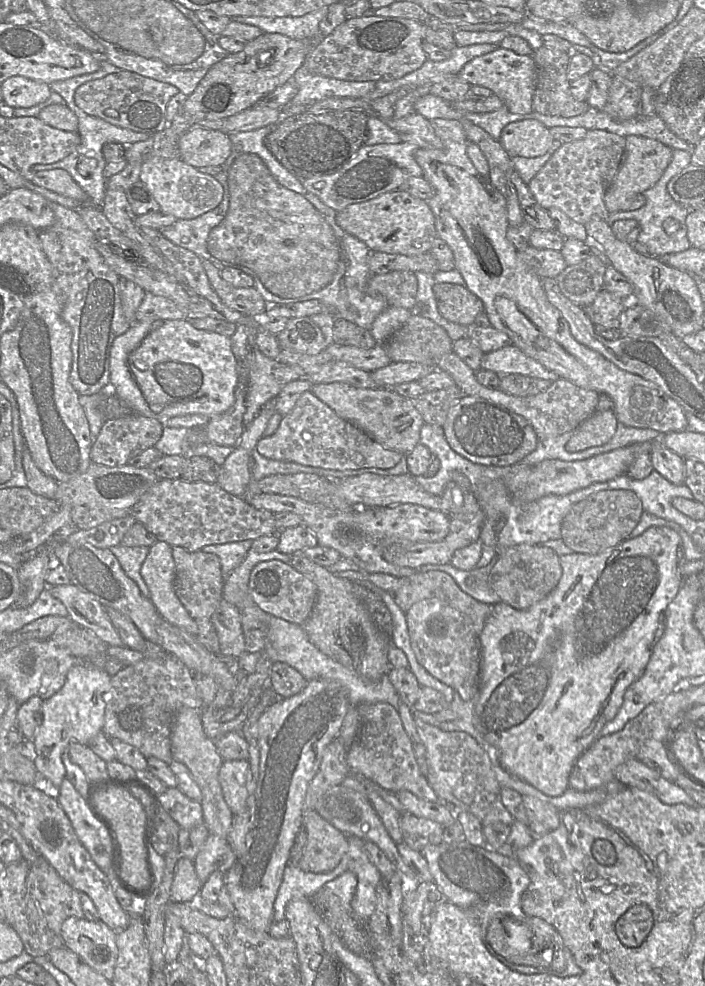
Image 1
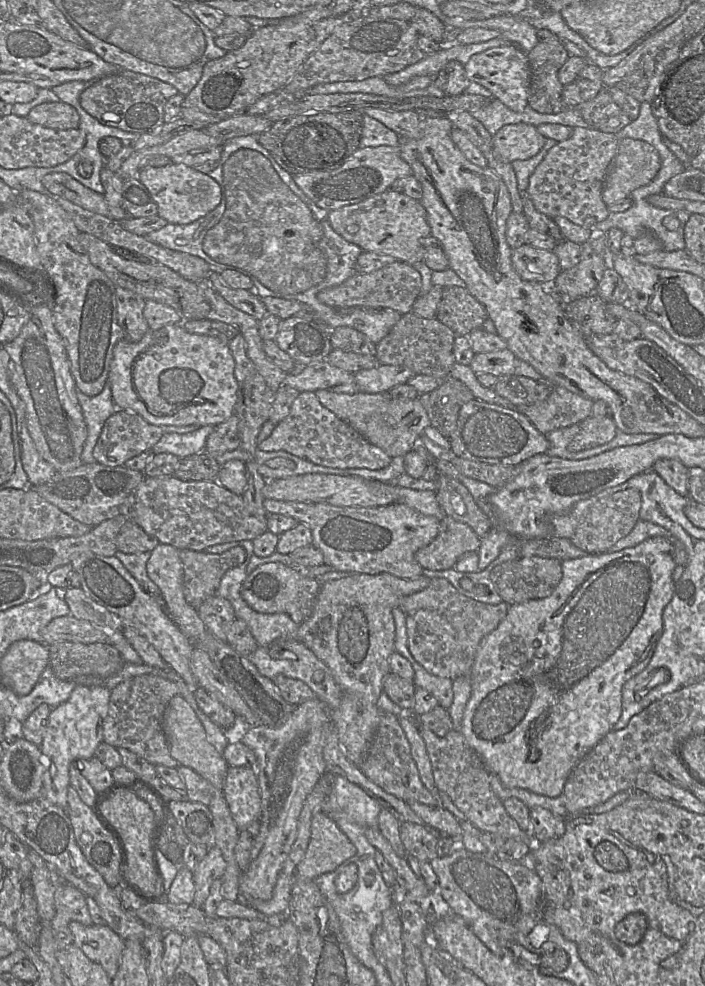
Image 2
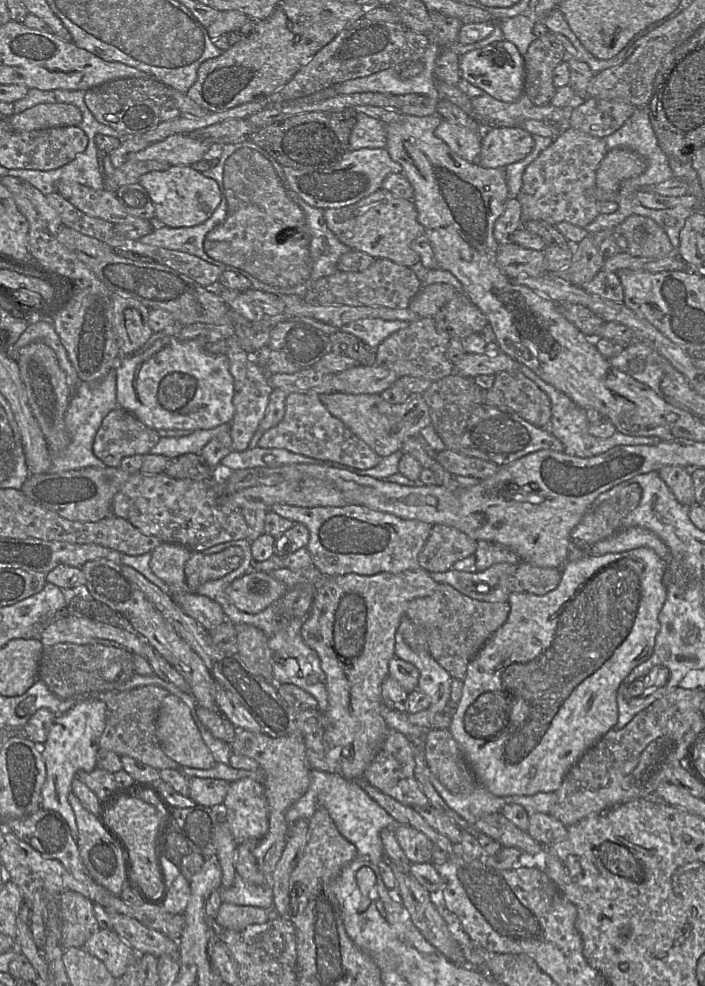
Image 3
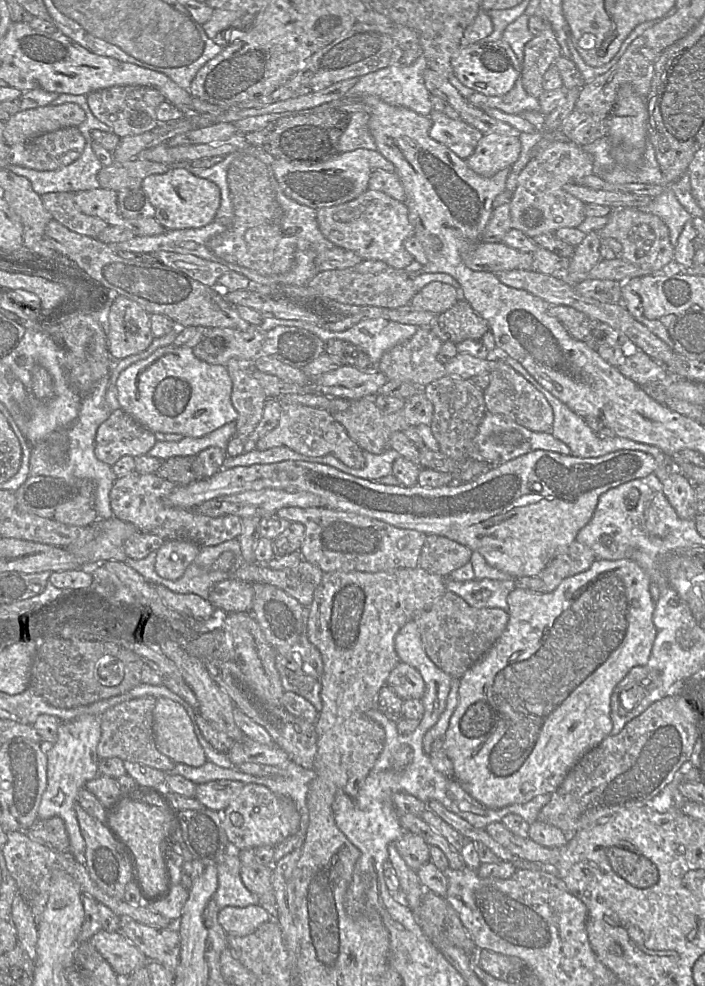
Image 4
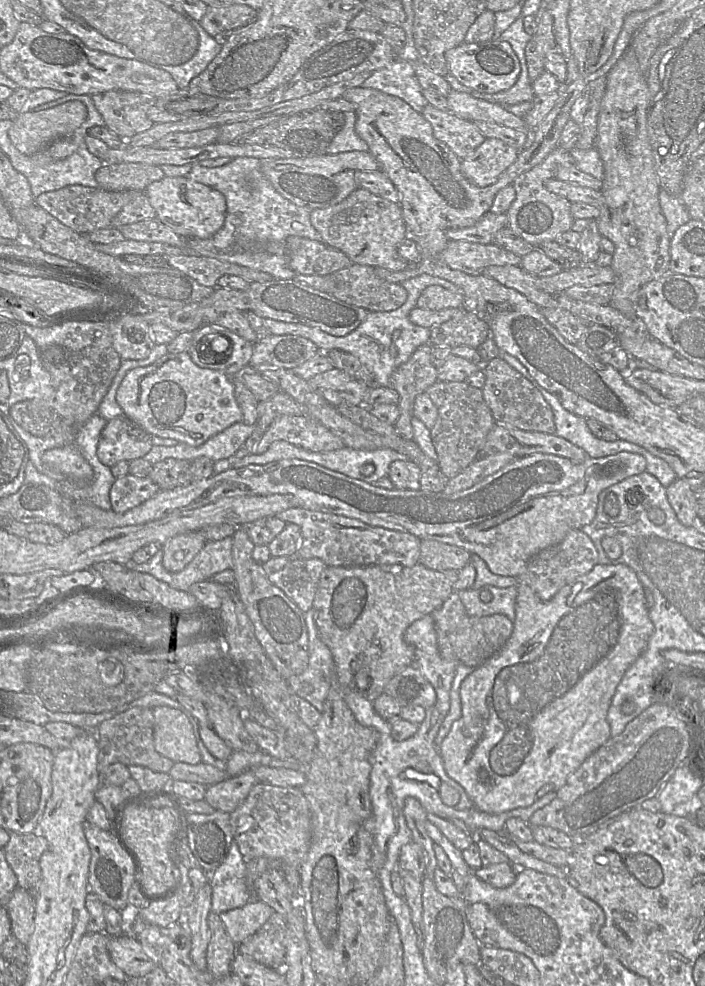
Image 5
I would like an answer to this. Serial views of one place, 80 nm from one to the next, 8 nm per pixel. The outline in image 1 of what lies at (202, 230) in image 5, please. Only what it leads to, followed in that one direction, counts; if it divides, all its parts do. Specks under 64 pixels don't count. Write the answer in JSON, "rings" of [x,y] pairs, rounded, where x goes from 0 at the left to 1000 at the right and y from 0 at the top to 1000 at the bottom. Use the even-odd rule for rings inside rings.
{"rings":[[[210,160],[201,165],[199,183],[227,208],[227,214],[251,222],[274,222],[306,211],[316,203],[316,189],[255,160]]]}

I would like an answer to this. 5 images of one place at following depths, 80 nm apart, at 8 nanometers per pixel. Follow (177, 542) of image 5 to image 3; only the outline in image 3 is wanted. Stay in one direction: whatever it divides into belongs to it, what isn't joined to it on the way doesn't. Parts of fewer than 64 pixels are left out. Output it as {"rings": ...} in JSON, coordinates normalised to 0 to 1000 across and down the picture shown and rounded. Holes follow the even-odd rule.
{"rings":[[[228,551],[214,561],[213,576],[241,596],[241,602],[268,600],[262,589],[262,572],[274,559],[245,551]]]}

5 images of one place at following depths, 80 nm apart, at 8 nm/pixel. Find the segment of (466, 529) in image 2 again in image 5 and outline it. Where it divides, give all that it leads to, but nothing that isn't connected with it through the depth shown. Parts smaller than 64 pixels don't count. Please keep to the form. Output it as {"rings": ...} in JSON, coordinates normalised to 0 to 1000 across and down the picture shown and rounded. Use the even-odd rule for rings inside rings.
{"rings":[[[597,548],[594,571],[607,577],[654,578],[667,569],[668,561],[658,556],[618,548]]]}

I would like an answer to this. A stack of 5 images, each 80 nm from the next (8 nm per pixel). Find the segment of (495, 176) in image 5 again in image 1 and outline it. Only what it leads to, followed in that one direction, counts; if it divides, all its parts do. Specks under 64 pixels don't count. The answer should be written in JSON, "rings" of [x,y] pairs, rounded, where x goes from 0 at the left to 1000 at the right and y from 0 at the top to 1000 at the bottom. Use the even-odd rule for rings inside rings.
{"rings":[[[743,121],[719,126],[708,140],[722,159],[746,160],[772,157],[784,143],[779,130],[759,121]]]}

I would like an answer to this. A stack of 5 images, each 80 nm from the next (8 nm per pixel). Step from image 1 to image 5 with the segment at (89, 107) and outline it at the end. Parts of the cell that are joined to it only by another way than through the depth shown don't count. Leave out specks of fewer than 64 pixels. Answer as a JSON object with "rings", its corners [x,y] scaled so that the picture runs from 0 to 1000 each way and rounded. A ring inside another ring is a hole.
{"rings":[[[156,91],[146,94],[130,96],[130,101],[136,111],[149,123],[150,129],[180,143],[190,137],[213,131],[218,124],[211,121],[210,111],[221,105],[223,99],[210,94]]]}

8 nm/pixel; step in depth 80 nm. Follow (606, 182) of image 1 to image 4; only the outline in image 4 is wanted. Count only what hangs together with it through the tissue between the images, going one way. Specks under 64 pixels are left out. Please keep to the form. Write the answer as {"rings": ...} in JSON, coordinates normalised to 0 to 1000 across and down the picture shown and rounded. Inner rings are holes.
{"rings":[[[791,139],[756,159],[735,178],[723,203],[726,231],[756,241],[799,230],[818,231],[831,221],[830,206],[801,194],[804,186],[841,176],[841,159],[817,145]]]}

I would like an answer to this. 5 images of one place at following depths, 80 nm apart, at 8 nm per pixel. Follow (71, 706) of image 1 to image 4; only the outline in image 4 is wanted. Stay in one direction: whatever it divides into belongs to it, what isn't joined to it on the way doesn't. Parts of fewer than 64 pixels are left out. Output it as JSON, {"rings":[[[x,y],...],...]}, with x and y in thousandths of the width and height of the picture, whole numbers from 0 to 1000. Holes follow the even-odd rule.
{"rings":[[[118,725],[102,731],[88,731],[78,754],[58,753],[67,767],[67,798],[54,820],[55,831],[85,829],[91,835],[99,853],[99,864],[121,876],[121,852],[115,845],[105,819],[111,813],[111,804],[122,799],[122,794],[142,786],[139,754],[143,747],[143,725]]]}

